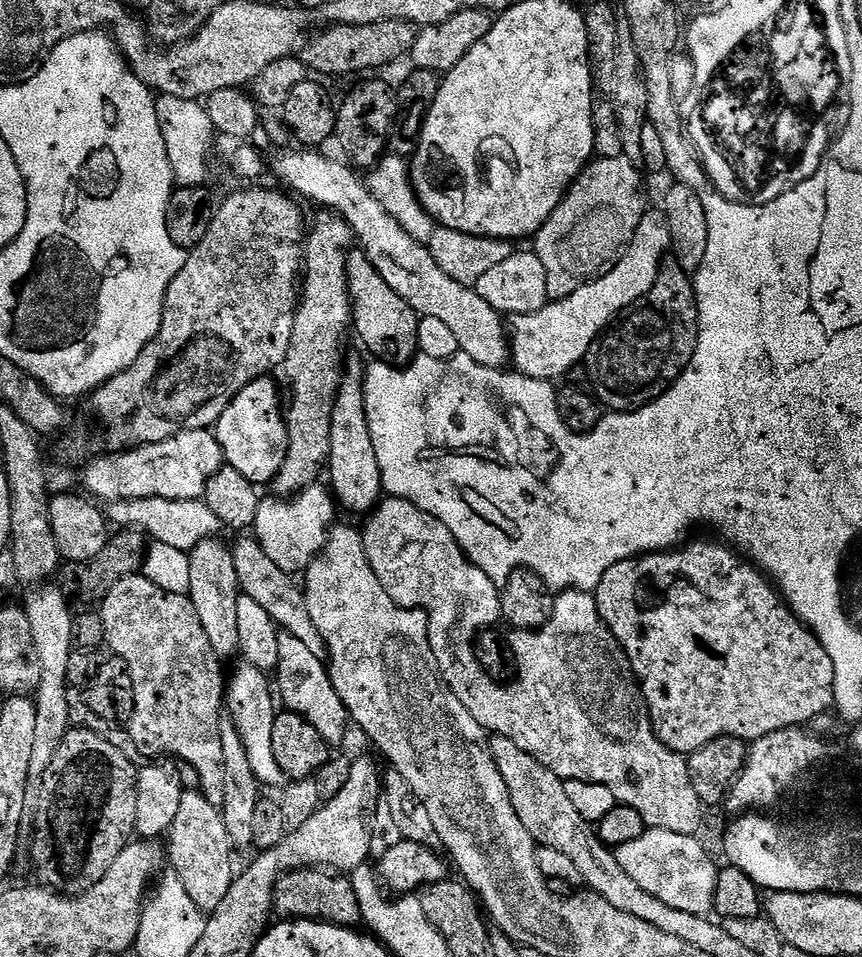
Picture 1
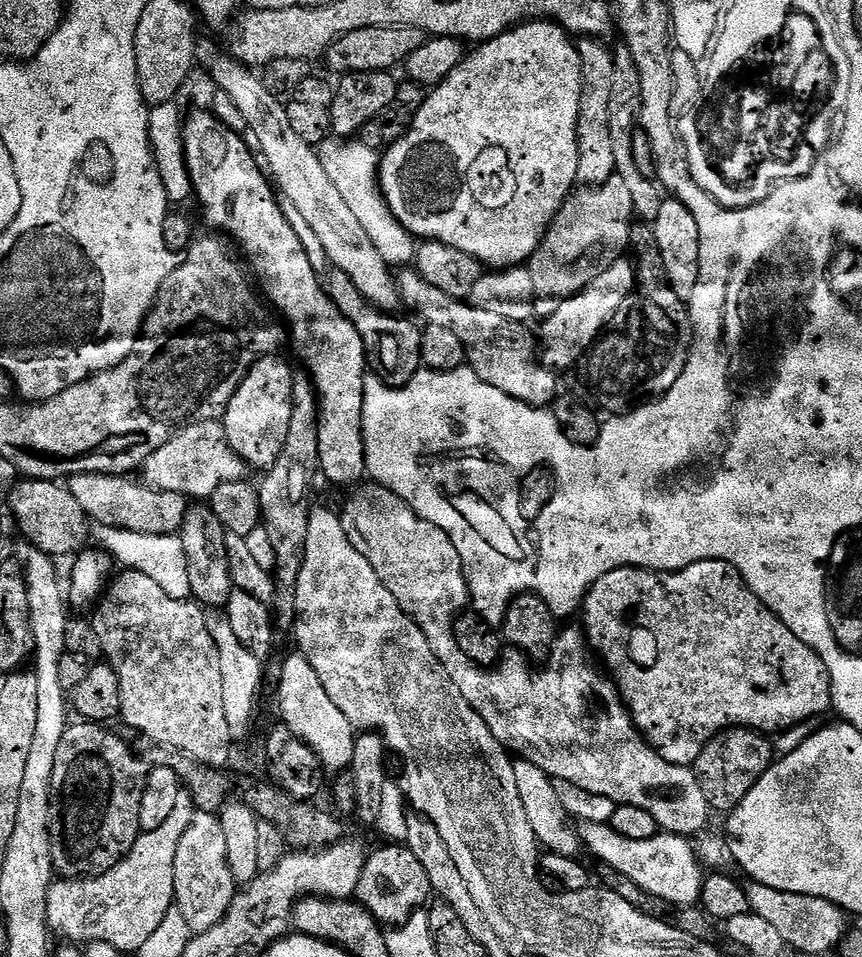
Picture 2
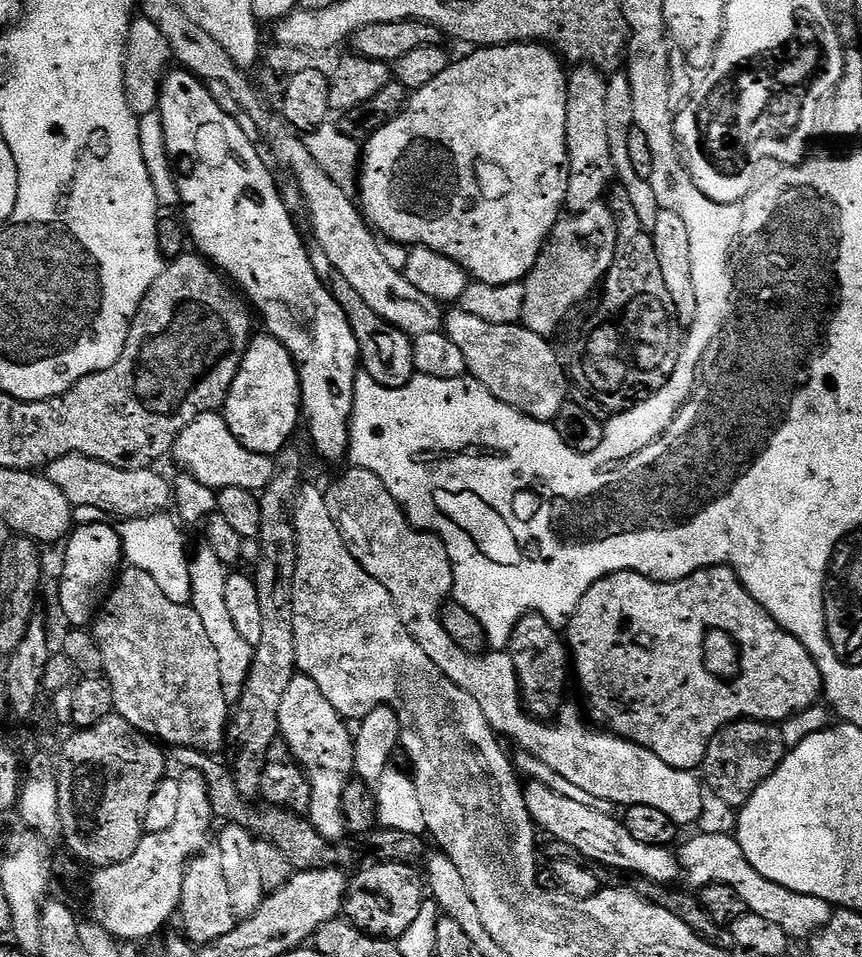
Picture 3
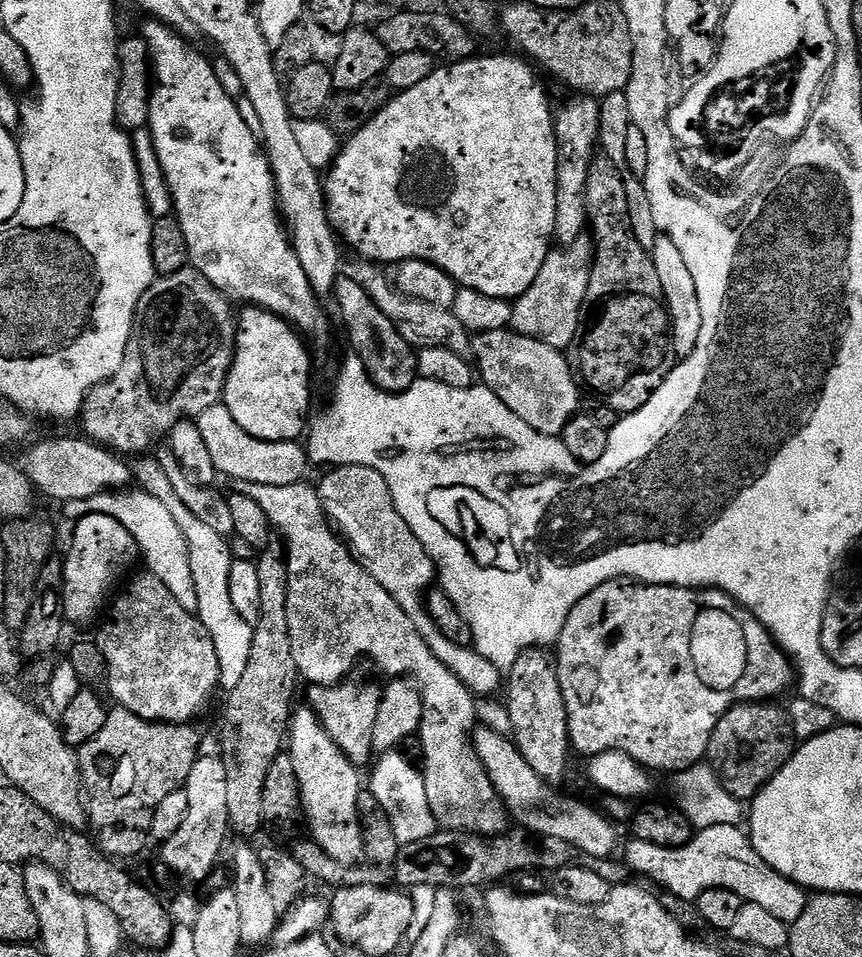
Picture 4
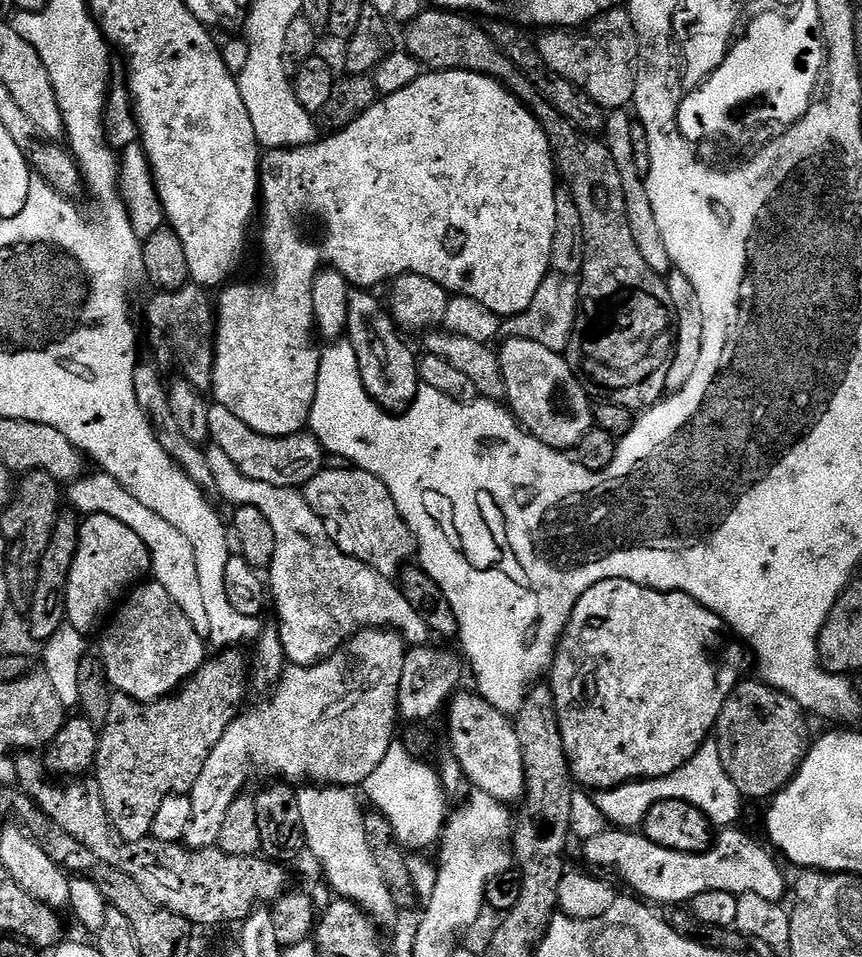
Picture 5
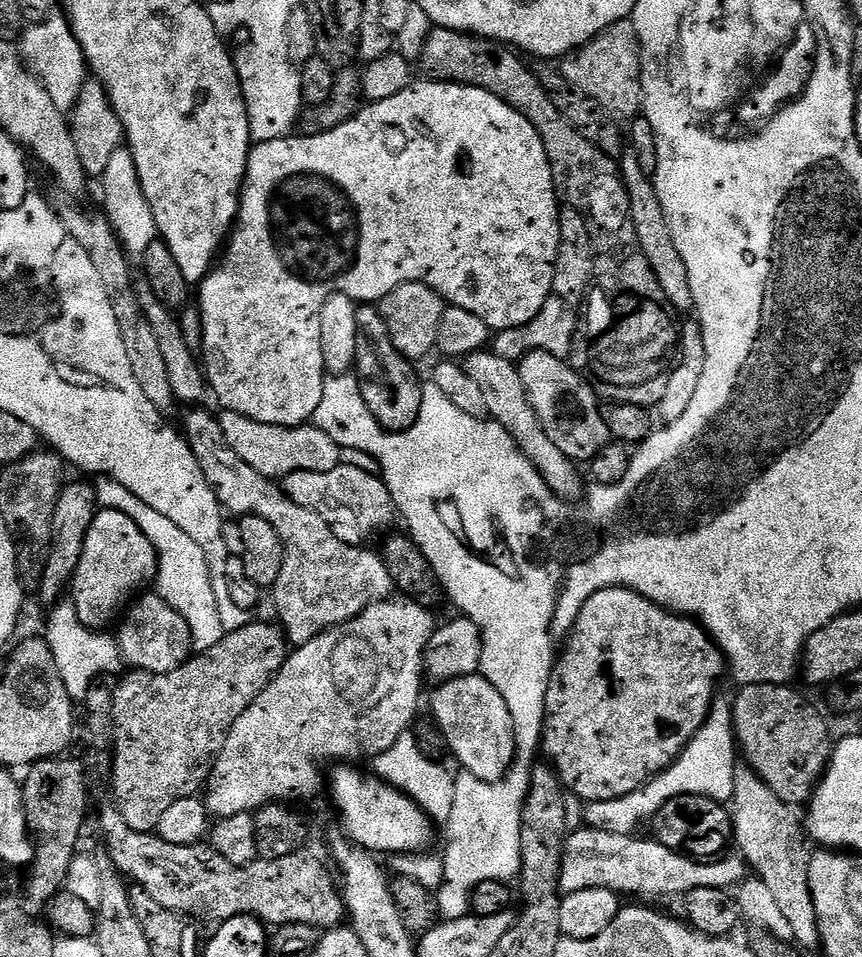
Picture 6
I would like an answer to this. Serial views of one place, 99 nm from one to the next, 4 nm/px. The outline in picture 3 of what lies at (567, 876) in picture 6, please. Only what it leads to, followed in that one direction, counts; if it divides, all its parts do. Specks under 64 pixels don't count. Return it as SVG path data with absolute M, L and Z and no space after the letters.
M696 834L693 840L682 844L678 848L678 859L686 880L688 876L689 882L696 884L697 889L705 888L708 884L729 884L734 890L738 890L738 896L742 898L742 902L746 902L749 912L782 926L789 941L811 941L830 922L833 905L810 894L786 890L786 886L778 886L778 882L770 882L770 878L762 878L762 874L758 874L758 870L754 870L754 866L746 862L746 854L742 854L742 846L736 841L735 835Z

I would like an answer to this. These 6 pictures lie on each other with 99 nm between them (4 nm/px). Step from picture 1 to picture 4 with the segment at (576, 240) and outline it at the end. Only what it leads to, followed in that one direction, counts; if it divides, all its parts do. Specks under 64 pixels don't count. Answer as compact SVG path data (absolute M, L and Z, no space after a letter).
M588 234L580 236L578 242L553 247L546 262L542 262L542 270L538 272L534 286L530 286L530 290L526 290L526 294L512 304L511 331L538 342L546 342L546 346L551 348L571 349L576 343L580 318L584 315L584 299L590 286L593 255L594 241Z

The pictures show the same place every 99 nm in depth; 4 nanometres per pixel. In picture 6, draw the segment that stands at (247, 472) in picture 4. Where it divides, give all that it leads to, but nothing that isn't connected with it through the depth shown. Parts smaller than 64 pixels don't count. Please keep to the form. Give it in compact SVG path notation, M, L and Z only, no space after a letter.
M227 410L221 411L218 419L230 450L234 450L234 454L238 454L238 458L242 458L246 466L254 466L254 470L258 470L258 474L262 474L267 480L280 482L284 477L302 470L334 470L342 462L342 449L330 434L317 428L315 423L300 424L297 428L274 426Z

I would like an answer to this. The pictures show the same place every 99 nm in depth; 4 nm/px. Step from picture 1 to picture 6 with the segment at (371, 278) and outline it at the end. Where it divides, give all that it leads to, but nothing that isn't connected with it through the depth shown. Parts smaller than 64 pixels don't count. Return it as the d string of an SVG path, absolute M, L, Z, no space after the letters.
M360 306L356 309L358 318L358 350L354 375L360 381L362 398L374 414L374 418L388 432L407 432L418 422L422 410L424 390L422 380L416 377L413 361L403 356L390 338L390 330L382 318L379 307Z

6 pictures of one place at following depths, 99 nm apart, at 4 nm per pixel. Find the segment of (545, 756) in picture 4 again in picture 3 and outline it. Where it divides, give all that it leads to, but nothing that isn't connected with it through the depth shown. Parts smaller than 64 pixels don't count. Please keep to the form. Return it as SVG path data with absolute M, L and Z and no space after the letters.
M538 612L528 613L518 626L514 626L510 655L518 674L520 699L525 709L536 718L555 717L561 711L559 708L564 700L568 676L570 680L570 649L561 629Z

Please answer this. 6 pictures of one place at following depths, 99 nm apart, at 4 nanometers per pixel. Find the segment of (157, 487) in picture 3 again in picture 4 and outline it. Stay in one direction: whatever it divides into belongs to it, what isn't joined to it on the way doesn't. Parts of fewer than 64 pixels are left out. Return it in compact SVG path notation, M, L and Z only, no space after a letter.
M64 436L61 440L37 439L27 449L29 452L22 459L22 467L41 497L49 496L59 502L85 500L94 498L94 494L127 489L133 483L133 469L129 465L127 468L117 453L94 440L77 436Z

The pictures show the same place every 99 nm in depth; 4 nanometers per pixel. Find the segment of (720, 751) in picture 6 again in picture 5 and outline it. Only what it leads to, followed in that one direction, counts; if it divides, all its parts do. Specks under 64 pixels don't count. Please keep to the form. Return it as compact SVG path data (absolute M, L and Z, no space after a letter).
M714 740L699 748L698 754L672 774L660 779L638 780L621 784L617 788L601 789L593 793L597 810L622 830L634 830L643 825L646 814L660 801L686 801L702 810L709 821L718 828L733 827L742 810L744 797L722 766L722 758Z

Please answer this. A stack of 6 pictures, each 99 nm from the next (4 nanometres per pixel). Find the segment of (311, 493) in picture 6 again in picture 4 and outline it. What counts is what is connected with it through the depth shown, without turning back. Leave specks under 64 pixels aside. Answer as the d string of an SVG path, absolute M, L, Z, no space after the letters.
M341 464L325 472L328 473L324 481L318 484L324 514L342 533L352 555L360 561L370 578L374 578L374 582L378 582L378 586L382 586L382 590L389 592L394 602L402 606L406 618L414 622L418 634L426 646L430 646L438 662L446 665L472 691L473 696L495 697L502 688L501 669L495 668L472 648L454 646L454 642L450 642L450 638L446 638L428 617L428 611L424 608L425 593L437 579L436 565L426 554L422 542L418 542L414 530L410 530L406 518L398 514L390 486L386 486L386 478L382 478L378 470L370 470L370 466L353 464Z

